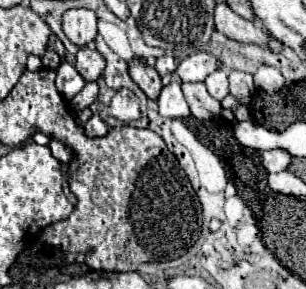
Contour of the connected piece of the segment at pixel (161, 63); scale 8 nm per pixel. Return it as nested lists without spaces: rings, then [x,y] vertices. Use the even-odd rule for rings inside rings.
[[[162,55],[156,59],[156,71],[164,77],[166,73],[174,73],[178,67],[178,59],[172,55]]]

